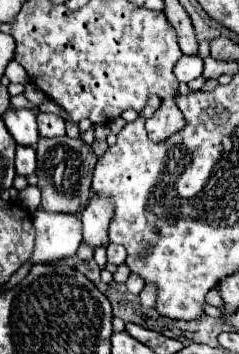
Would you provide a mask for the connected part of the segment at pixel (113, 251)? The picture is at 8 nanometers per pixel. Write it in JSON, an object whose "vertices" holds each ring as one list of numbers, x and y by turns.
{"vertices":[[108,244,108,262,110,264,122,264,126,260,126,248,118,244]]}

